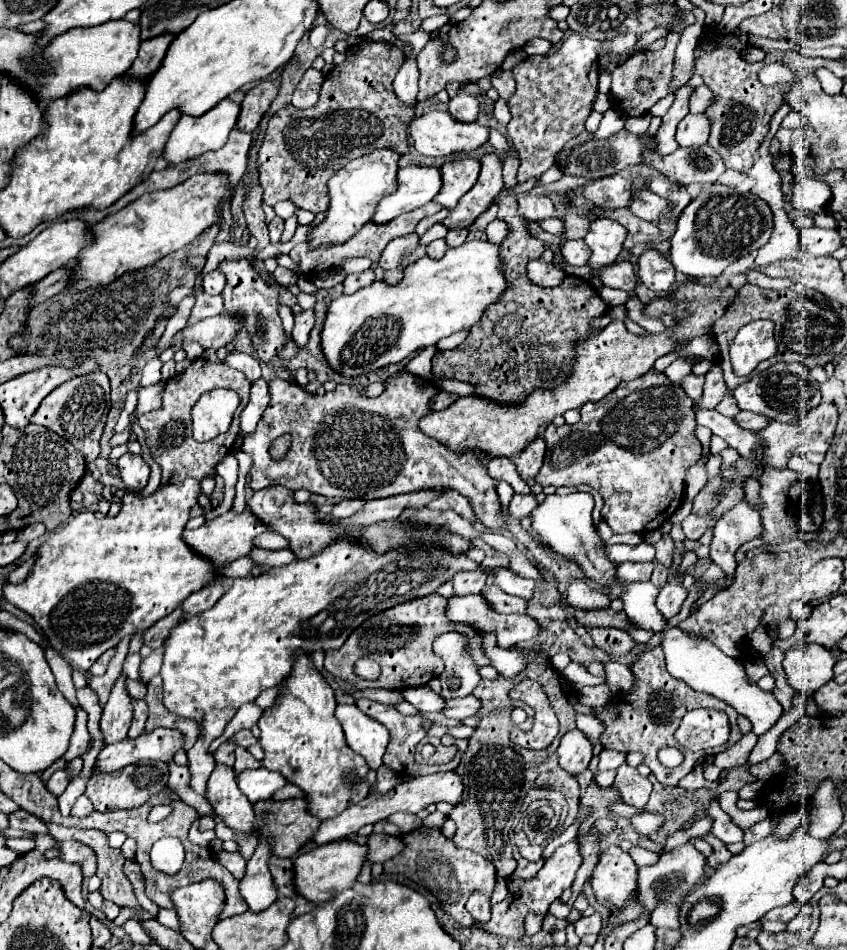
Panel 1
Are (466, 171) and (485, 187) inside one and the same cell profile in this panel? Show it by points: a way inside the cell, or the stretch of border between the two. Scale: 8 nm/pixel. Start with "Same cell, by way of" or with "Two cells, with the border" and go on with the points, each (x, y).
Two cells, with the border (450, 210), (453, 210), (459, 204), (459, 201), (463, 199), (463, 197), (474, 187), (474, 184), (476, 184), (481, 170), (480, 161)

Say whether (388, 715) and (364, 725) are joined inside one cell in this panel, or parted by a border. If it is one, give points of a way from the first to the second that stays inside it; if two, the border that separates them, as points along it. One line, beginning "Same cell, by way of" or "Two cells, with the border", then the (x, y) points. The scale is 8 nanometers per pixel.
Two cells, with the border (356, 703), (356, 706), (364, 714), (367, 714), (374, 720), (378, 720), (380, 724), (386, 726), (389, 730), (390, 739), (383, 757), (383, 763)

